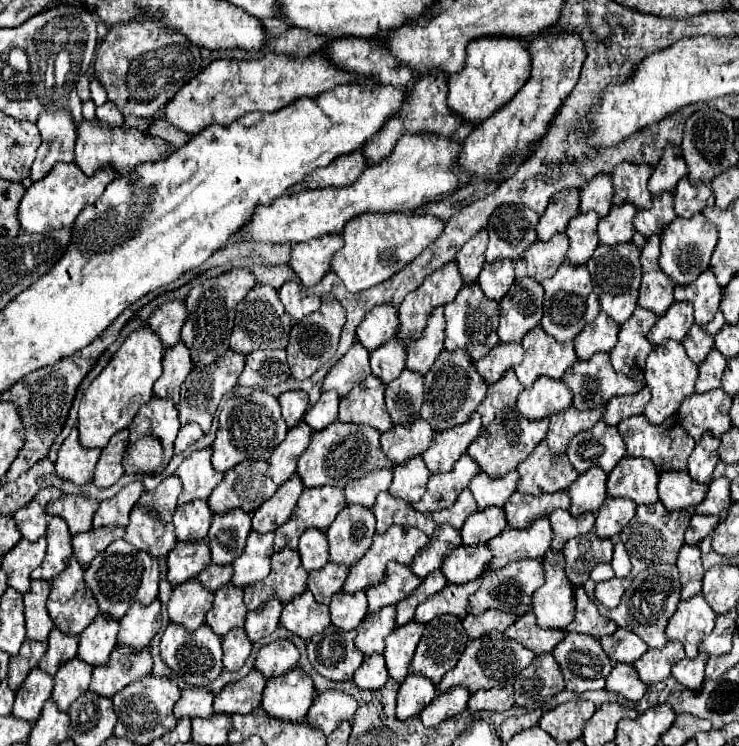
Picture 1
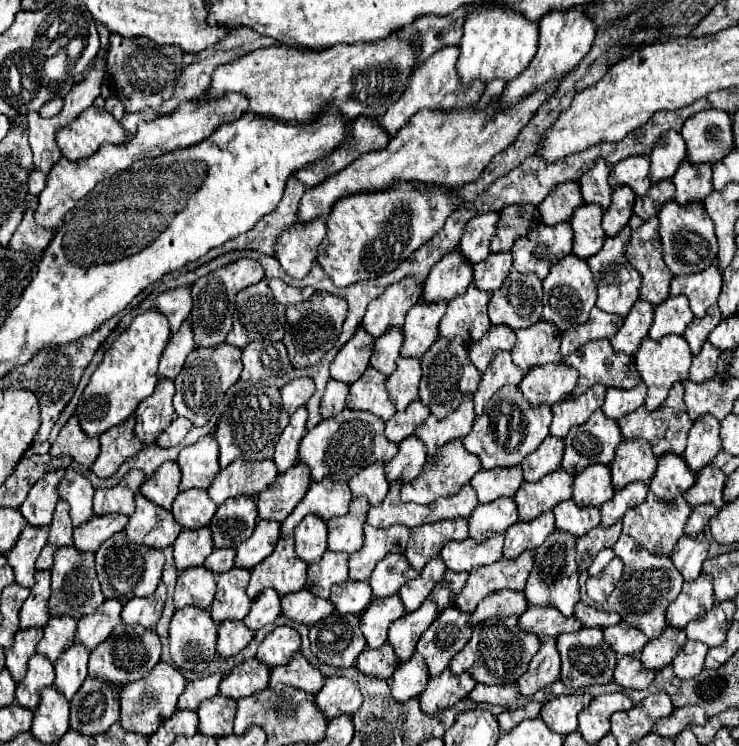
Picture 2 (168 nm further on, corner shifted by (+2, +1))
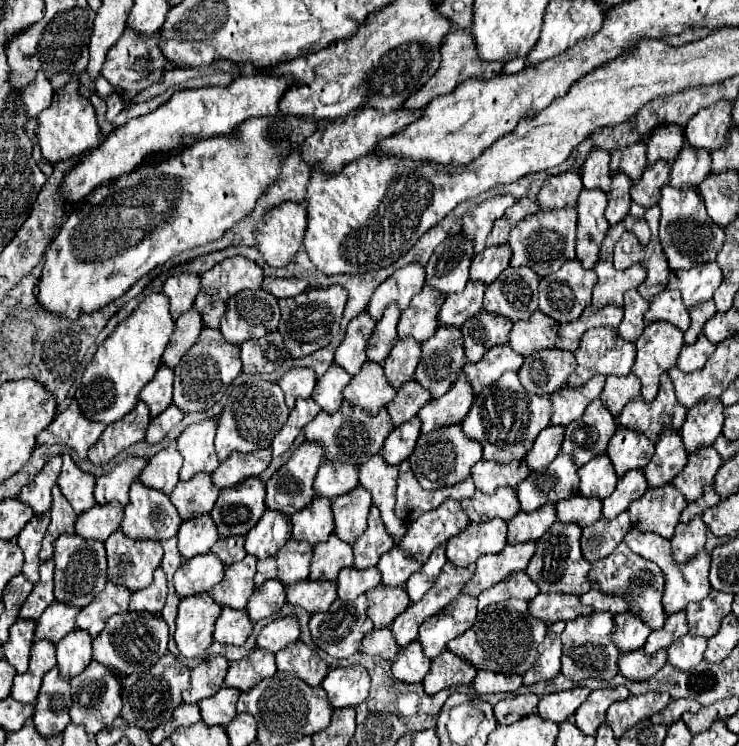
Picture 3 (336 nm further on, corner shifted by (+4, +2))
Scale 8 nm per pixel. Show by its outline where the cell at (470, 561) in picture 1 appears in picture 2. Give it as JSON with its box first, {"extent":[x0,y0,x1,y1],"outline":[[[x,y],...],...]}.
{"extent":[441,535,505,571],"outline":[[[493,535],[481,543],[473,541],[473,539],[465,539],[461,543],[447,543],[441,551],[441,559],[447,565],[447,569],[451,571],[471,571],[473,567],[481,567],[481,565],[491,565],[495,563],[499,557],[503,557],[503,539],[505,535]]]}

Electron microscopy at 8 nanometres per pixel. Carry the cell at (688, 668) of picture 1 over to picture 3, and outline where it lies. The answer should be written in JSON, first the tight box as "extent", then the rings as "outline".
{"extent":[669,636,707,670],"outline":[[[681,636],[677,638],[669,648],[669,664],[679,668],[679,670],[691,670],[693,666],[697,666],[703,660],[703,652],[707,648],[707,640],[705,638],[695,638],[695,636]]]}

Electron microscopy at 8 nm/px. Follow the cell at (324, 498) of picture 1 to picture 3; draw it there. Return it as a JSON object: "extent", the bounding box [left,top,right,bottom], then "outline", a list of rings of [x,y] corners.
{"extent":[315,460,357,498],"outline":[[[325,460],[315,478],[315,496],[317,498],[337,498],[349,494],[357,486],[357,466],[343,466]]]}

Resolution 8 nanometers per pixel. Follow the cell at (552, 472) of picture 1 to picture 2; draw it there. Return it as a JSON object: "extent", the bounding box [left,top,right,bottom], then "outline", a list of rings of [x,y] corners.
{"extent":[521,435,565,481],"outline":[[[547,435],[543,439],[543,443],[537,447],[537,451],[527,455],[527,459],[523,459],[523,463],[521,463],[523,473],[525,473],[525,481],[539,481],[551,469],[553,471],[559,469],[561,459],[563,459],[563,451],[565,451],[565,441],[561,437]]]}

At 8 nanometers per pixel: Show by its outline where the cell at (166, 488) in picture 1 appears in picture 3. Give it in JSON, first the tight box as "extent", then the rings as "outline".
{"extent":[139,444,183,494],"outline":[[[171,444],[167,450],[157,452],[149,464],[145,466],[145,470],[139,474],[139,480],[155,490],[161,490],[165,494],[171,494],[173,488],[179,482],[179,470],[181,470],[183,458],[177,452],[175,444]]]}

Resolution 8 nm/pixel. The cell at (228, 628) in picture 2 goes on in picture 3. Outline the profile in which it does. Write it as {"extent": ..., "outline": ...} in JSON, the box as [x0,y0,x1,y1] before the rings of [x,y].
{"extent":[213,608,253,646],"outline":[[[225,608],[215,624],[213,638],[221,644],[243,646],[253,632],[253,622],[247,616],[247,610],[229,610]]]}

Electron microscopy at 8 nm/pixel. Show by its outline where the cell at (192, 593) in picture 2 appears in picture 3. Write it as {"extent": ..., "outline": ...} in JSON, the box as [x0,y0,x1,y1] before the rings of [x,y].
{"extent":[173,552,225,598],"outline":[[[211,552],[183,562],[173,576],[173,586],[177,596],[187,598],[193,594],[209,592],[217,582],[221,582],[223,570],[225,566]]]}

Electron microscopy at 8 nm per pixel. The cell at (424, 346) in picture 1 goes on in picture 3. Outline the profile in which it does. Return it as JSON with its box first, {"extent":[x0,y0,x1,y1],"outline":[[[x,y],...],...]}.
{"extent":[397,286,445,344],"outline":[[[425,286],[411,300],[411,306],[401,312],[401,320],[397,326],[399,338],[415,338],[419,344],[425,342],[425,338],[431,338],[439,326],[437,314],[443,302],[445,296],[439,290]]]}

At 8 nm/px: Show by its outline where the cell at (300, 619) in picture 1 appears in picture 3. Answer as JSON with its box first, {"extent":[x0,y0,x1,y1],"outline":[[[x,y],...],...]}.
{"extent":[287,580,337,614],"outline":[[[303,580],[293,586],[287,586],[287,602],[293,606],[305,608],[309,614],[329,610],[331,602],[337,598],[335,582],[313,582]]]}

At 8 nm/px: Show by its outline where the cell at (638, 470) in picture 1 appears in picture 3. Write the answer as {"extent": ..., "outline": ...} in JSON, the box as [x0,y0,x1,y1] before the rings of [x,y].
{"extent":[607,428,655,476],"outline":[[[617,428],[613,434],[607,456],[611,458],[617,476],[625,476],[625,472],[635,470],[635,468],[645,468],[649,458],[653,458],[655,442],[647,438],[645,434],[629,428]]]}

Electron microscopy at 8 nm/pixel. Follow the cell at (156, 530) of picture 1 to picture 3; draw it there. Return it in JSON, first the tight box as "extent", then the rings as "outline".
{"extent":[121,482,181,540],"outline":[[[141,482],[131,486],[131,502],[125,506],[125,518],[121,522],[121,532],[135,540],[167,540],[179,532],[181,518],[171,506],[167,494],[151,490]]]}

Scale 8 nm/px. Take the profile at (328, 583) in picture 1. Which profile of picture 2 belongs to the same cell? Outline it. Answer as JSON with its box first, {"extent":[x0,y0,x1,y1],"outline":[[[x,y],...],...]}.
{"extent":[307,551,349,599],"outline":[[[327,551],[317,563],[311,563],[309,565],[309,571],[307,571],[307,589],[321,597],[321,599],[329,599],[329,593],[331,593],[331,587],[335,583],[343,583],[349,579],[349,569],[347,569],[347,561],[349,561],[349,555],[343,555],[343,553],[333,553],[333,551]]]}

